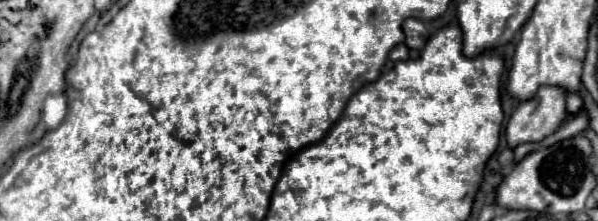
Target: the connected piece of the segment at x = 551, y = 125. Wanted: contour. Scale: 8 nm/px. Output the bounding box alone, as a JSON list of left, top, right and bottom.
[506,88,566,148]

